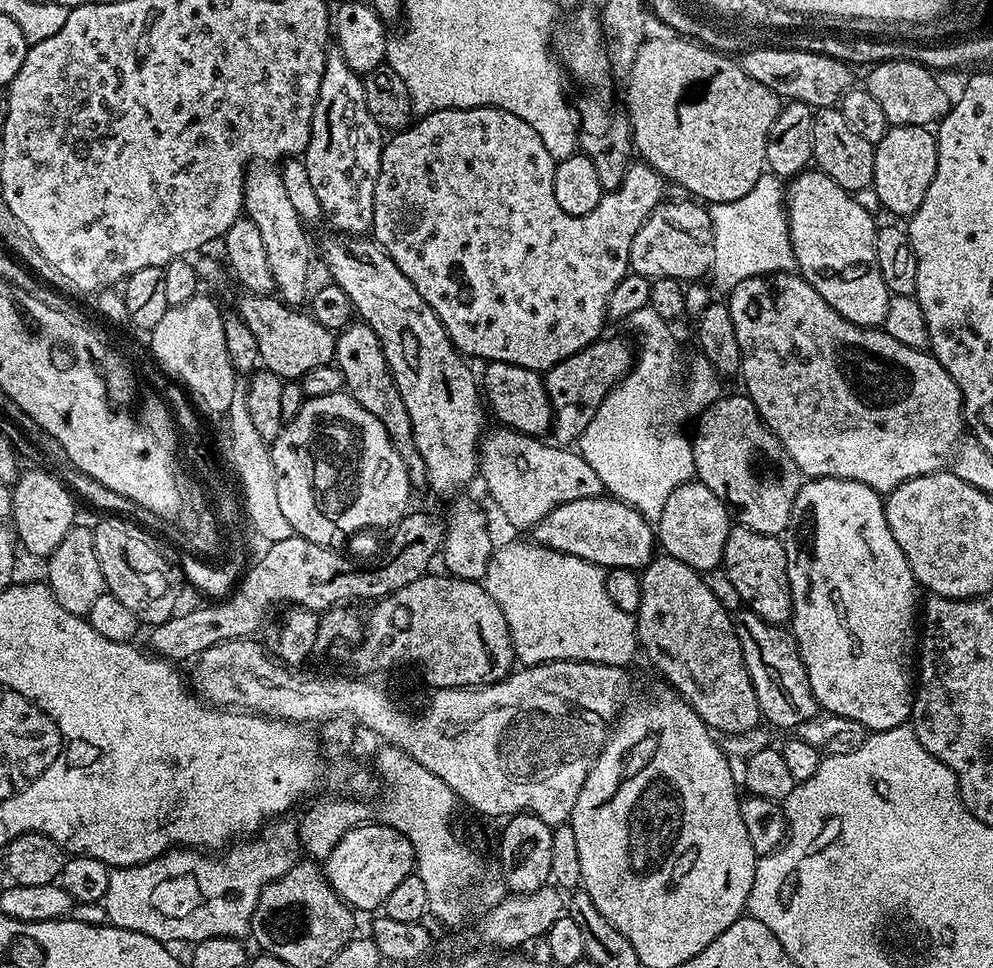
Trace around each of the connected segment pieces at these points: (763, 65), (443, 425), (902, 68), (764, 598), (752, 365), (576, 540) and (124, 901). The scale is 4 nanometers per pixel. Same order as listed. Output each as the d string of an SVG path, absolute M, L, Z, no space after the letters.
M750 48L741 56L744 57L739 57L738 63L746 74L750 74L750 78L754 78L754 82L770 86L770 90L785 101L797 100L814 110L837 107L840 99L854 87L853 69L838 58L826 58L826 54L789 48Z
M347 234L331 235L324 240L324 260L332 275L329 276L331 283L345 291L352 301L355 315L363 323L370 325L374 334L378 334L378 342L386 354L386 362L398 386L398 394L402 394L402 402L406 402L406 414L410 414L414 446L418 446L426 462L428 488L440 496L455 497L465 491L463 488L472 479L477 479L480 467L480 441L485 431L485 409L482 407L482 392L478 387L477 377L476 380L472 377L472 372L468 369L469 361L452 345L438 314L430 310L422 294L414 290L414 282L410 282L410 278L406 278L406 274L402 274L402 270L394 266L390 254L386 254L375 239L353 238Z
M883 60L875 65L866 81L870 94L882 106L882 114L886 114L889 125L922 124L935 125L943 120L950 107L950 96L944 93L944 88L939 84L937 73L930 68L924 68L909 60Z
M733 526L726 538L723 570L734 582L743 607L771 624L787 625L792 619L792 595L788 581L788 559L780 536L758 534Z
M778 272L767 276L751 276L745 280L735 281L732 297L726 300L730 316L734 322L734 331L738 338L738 349L741 351L741 362L739 375L744 375L743 391L754 402L758 410L760 419L776 437L778 442L794 458L798 470L808 478L842 478L843 480L853 480L862 482L870 486L875 492L887 494L893 492L902 482L910 478L925 476L931 472L939 472L952 459L952 453L955 452L957 444L962 439L962 433L965 431L964 423L964 403L962 394L950 378L931 351L902 346L890 334L886 334L879 327L859 328L854 322L842 318L810 282L806 282L803 276L799 274L789 274L787 272Z
M608 494L594 498L578 498L574 502L566 502L550 510L550 514L546 514L546 518L542 518L535 528L531 529L530 536L544 548L582 558L605 570L643 570L654 559L653 525L642 514L638 514L638 510Z
M277 818L271 821L259 834L229 847L226 854L205 854L200 850L173 850L145 864L109 871L106 894L102 901L104 912L108 915L107 923L113 928L134 930L161 942L199 942L219 936L247 937L252 927L252 915L260 905L265 888L285 876L301 859L298 824L295 819L288 819L292 818Z

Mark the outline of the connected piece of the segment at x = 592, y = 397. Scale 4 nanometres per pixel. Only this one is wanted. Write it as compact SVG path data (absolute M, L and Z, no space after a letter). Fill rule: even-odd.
M601 338L543 373L545 390L552 404L551 439L560 446L575 445L586 426L590 426L590 418L598 414L598 406L602 406L613 388L628 375L633 363L633 345L631 348L624 340Z

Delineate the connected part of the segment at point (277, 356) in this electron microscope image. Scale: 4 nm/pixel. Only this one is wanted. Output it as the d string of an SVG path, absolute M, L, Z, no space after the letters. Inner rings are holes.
M241 295L238 314L246 326L250 326L250 334L258 341L260 364L267 371L278 374L280 379L299 381L301 376L314 366L326 366L336 359L336 336L326 326L319 324L307 311L295 310L281 302L275 295L254 296Z

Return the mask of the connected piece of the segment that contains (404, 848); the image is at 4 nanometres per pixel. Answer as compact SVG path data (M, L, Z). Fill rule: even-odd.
M365 822L340 839L328 859L323 861L322 871L328 878L328 885L349 908L357 913L375 913L383 909L386 898L390 898L398 882L413 875L415 867L414 850L399 830L388 824Z

